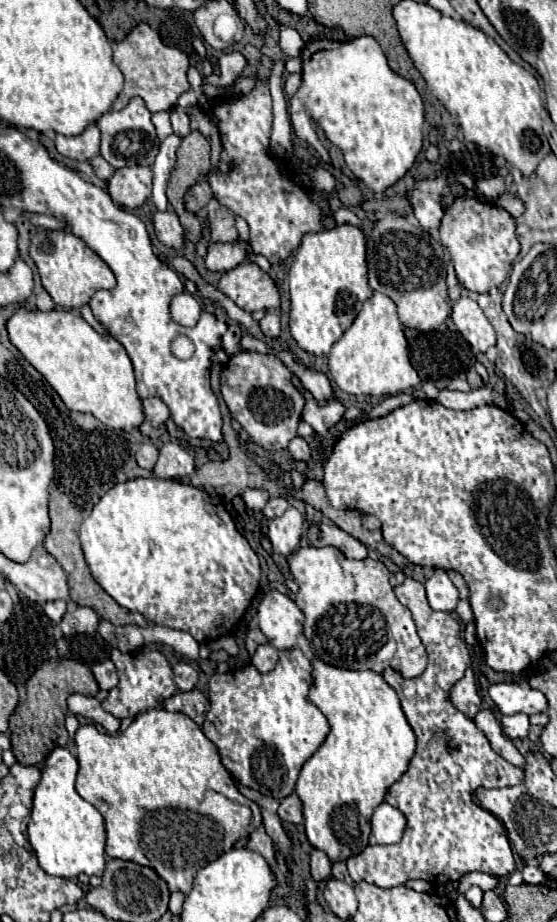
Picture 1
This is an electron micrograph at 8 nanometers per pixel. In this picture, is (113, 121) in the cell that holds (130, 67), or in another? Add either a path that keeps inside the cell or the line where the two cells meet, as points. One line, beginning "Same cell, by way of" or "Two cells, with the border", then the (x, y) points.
Two cells, with the border (112, 109), (116, 111), (122, 110), (135, 96), (140, 96), (145, 101), (146, 107), (152, 113)

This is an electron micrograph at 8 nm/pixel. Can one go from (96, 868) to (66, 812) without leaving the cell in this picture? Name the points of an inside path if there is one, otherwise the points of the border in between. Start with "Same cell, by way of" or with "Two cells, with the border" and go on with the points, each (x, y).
Same cell, by way of (91, 867), (71, 839), (60, 827)

